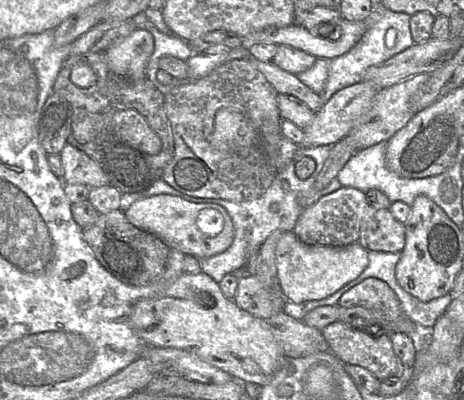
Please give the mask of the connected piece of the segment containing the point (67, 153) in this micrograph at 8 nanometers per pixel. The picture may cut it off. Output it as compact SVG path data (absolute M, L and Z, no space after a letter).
M67 143L60 153L60 159L64 184L83 184L90 189L109 184L101 167L76 147Z

